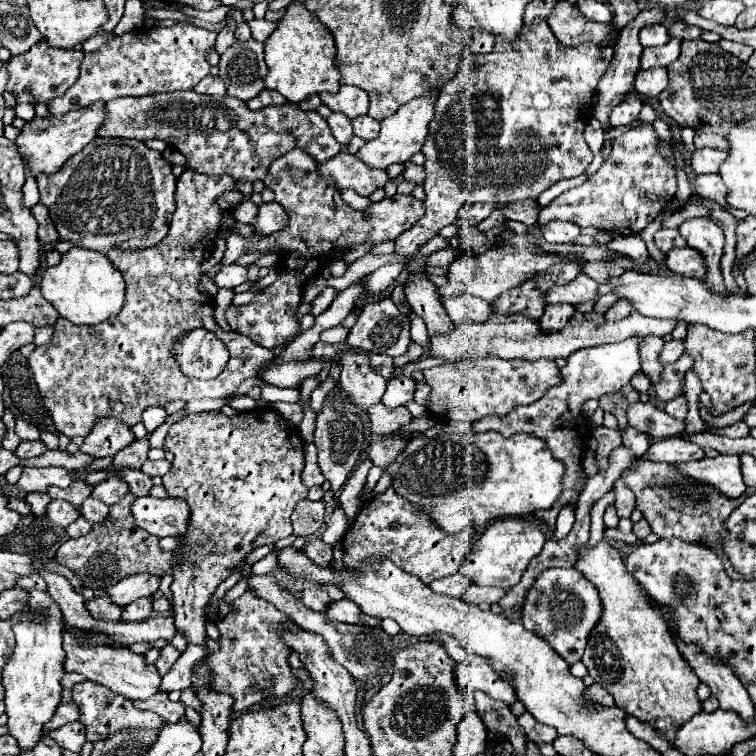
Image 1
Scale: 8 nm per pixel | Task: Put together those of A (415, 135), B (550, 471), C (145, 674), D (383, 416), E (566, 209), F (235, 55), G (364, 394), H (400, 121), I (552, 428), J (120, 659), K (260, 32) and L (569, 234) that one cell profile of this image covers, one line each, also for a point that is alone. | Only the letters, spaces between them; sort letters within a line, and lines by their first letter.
A H
B
C J
D
E
F
G
I
K
L

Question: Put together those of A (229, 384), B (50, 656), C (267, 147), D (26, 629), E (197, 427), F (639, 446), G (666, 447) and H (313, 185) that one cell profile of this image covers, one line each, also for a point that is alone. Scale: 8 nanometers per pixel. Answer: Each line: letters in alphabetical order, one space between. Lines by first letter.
A
B D
C
E
F
G
H

